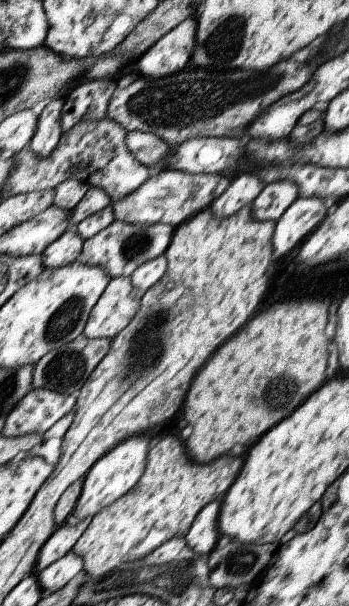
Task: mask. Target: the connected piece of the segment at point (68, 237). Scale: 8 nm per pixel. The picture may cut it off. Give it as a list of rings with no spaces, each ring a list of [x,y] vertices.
[[[68,228],[40,255],[46,269],[57,269],[77,260],[84,241],[76,230]]]

